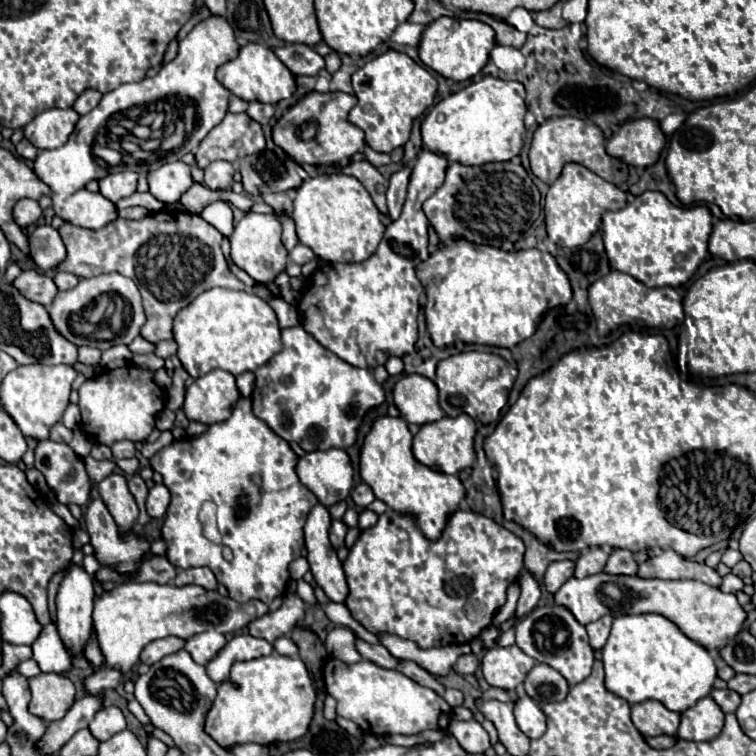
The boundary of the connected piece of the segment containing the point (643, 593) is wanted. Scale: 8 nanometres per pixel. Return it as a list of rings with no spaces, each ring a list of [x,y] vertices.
[[[596,574],[586,578],[568,578],[560,590],[554,594],[558,606],[568,608],[580,624],[590,624],[604,614],[622,616],[622,614],[662,614],[692,640],[702,644],[708,650],[720,650],[732,636],[742,630],[746,612],[738,604],[734,594],[724,594],[718,588],[706,586],[698,580],[644,580],[638,576],[610,576]]]

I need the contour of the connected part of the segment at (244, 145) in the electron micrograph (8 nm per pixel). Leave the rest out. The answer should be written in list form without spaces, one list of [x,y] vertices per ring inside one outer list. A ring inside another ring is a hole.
[[[228,112],[224,120],[214,126],[196,150],[196,164],[206,168],[212,160],[240,160],[252,152],[264,150],[264,132],[256,120],[246,112]]]

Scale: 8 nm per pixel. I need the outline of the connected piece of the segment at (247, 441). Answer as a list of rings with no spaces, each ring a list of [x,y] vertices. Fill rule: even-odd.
[[[240,398],[232,410],[232,416],[220,424],[212,424],[208,432],[186,438],[174,440],[170,446],[156,452],[150,460],[152,470],[160,472],[164,478],[166,488],[172,494],[172,502],[166,512],[166,520],[162,526],[162,538],[168,544],[166,558],[176,568],[194,568],[206,566],[214,572],[216,580],[224,584],[230,592],[230,598],[236,602],[248,600],[262,600],[270,604],[276,596],[282,596],[288,586],[288,564],[300,556],[300,548],[304,546],[304,524],[308,512],[318,502],[312,492],[300,482],[294,470],[296,454],[288,446],[286,440],[276,436],[254,412],[248,398]],[[210,500],[218,506],[218,530],[222,534],[222,542],[214,544],[204,538],[204,526],[198,518],[200,506]],[[224,548],[232,550],[232,562],[224,558]]]

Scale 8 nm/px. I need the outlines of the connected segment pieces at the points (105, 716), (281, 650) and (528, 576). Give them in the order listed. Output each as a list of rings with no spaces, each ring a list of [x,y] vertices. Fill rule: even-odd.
[[[110,706],[110,708],[98,710],[88,728],[96,740],[104,742],[104,740],[110,740],[114,734],[122,732],[126,728],[126,720],[116,706]]]
[[[280,638],[280,640],[276,640],[274,644],[274,652],[276,654],[282,654],[282,656],[292,656],[292,658],[296,658],[298,656],[298,648],[296,648],[296,644],[290,640],[290,638]]]
[[[524,572],[520,576],[518,584],[520,584],[520,600],[518,600],[516,616],[522,618],[530,610],[534,610],[534,606],[538,604],[538,600],[540,600],[540,584],[538,584],[536,576],[532,576],[532,572]]]

